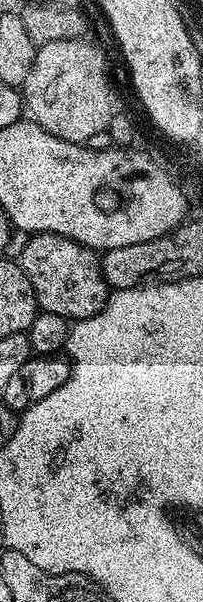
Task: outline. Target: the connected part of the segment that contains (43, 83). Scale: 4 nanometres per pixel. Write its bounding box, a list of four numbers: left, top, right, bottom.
[20,37,114,144]

